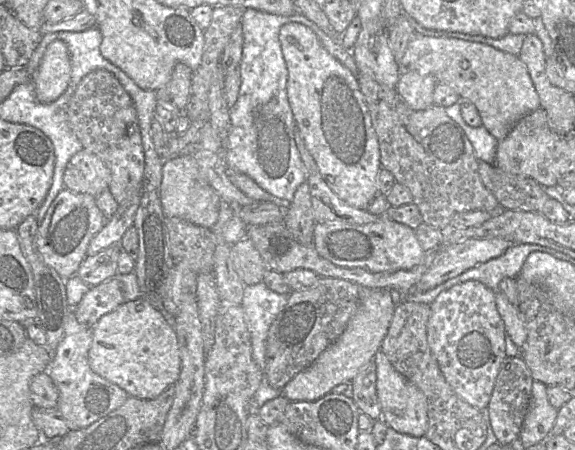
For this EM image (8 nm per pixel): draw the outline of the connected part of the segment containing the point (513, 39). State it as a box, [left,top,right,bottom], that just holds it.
[409,18,526,56]

